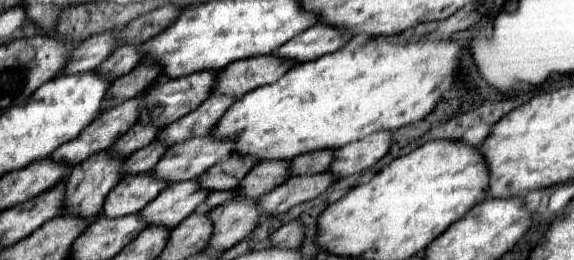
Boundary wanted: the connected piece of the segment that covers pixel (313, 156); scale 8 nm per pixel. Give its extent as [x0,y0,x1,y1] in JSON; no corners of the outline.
[291,149,335,175]

